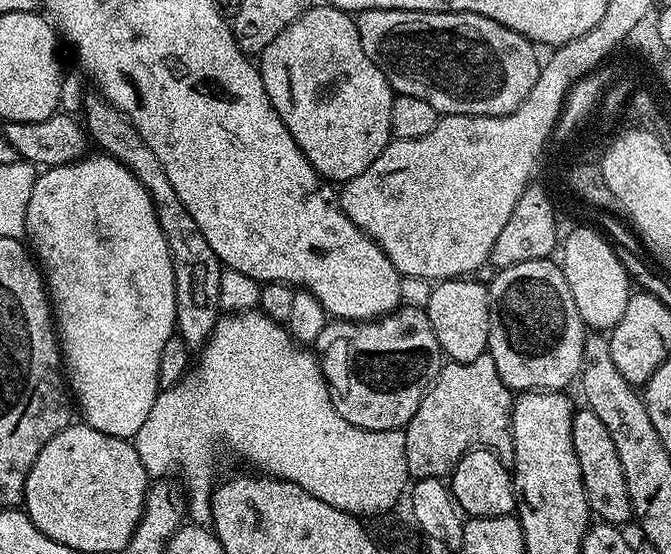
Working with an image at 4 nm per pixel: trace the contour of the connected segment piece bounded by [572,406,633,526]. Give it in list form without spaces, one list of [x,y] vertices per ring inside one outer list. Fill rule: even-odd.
[[[586,406],[573,411],[572,441],[578,454],[578,466],[582,470],[582,482],[586,490],[589,509],[596,512],[606,524],[624,526],[627,520],[633,519],[630,494],[626,490],[626,474],[622,474],[622,462],[618,462],[618,449],[614,447],[614,438],[610,438],[610,430]]]

